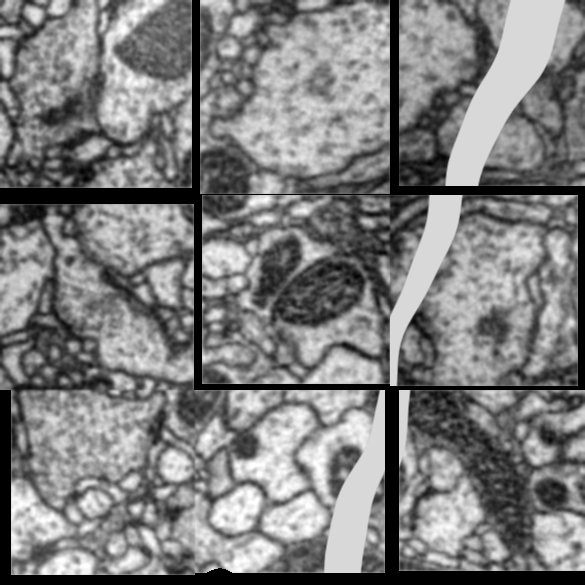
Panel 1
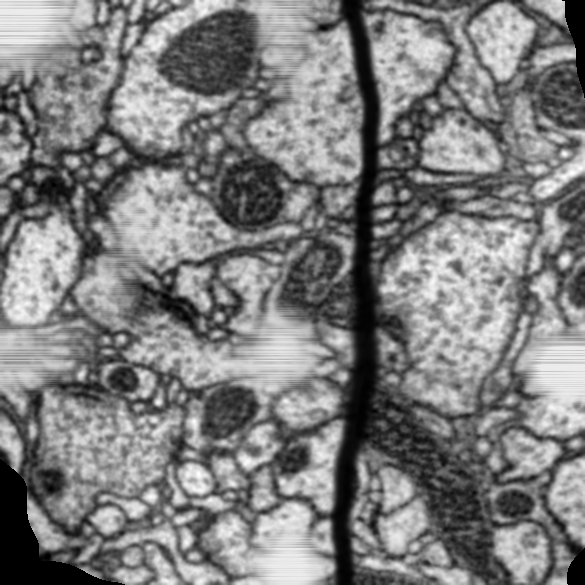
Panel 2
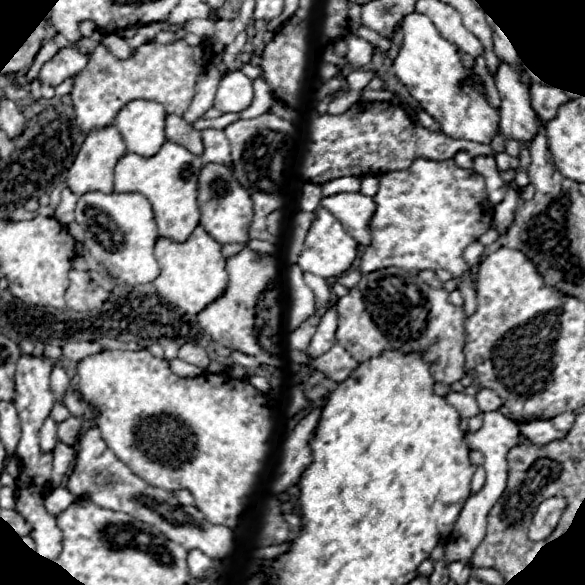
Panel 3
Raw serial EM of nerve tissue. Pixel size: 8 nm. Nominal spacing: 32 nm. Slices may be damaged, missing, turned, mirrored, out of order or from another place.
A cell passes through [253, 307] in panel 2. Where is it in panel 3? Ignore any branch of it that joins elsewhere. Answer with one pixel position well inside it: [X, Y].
[327, 248]

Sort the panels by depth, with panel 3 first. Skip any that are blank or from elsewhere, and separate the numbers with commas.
3, 1, 2

